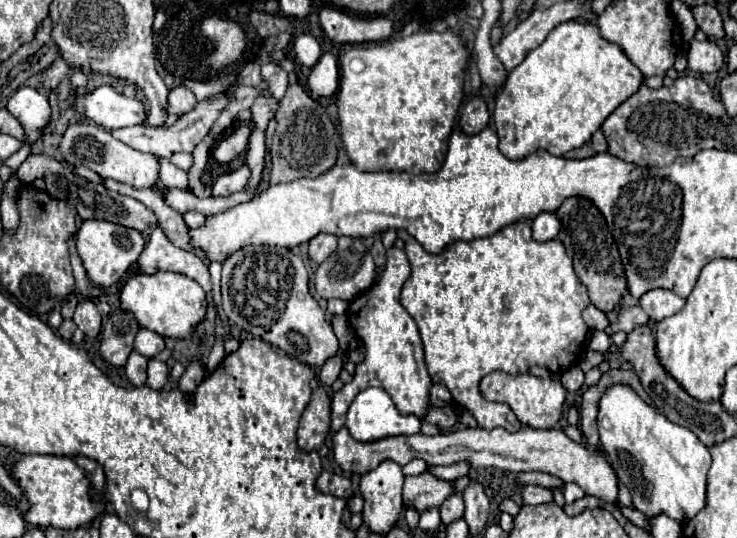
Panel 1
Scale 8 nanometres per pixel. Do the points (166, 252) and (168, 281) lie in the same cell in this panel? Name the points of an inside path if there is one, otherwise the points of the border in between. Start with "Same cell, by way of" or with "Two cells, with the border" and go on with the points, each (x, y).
Two cells, with the border (139, 273), (150, 275), (159, 271), (177, 272), (195, 280), (207, 294), (208, 311), (206, 318)

